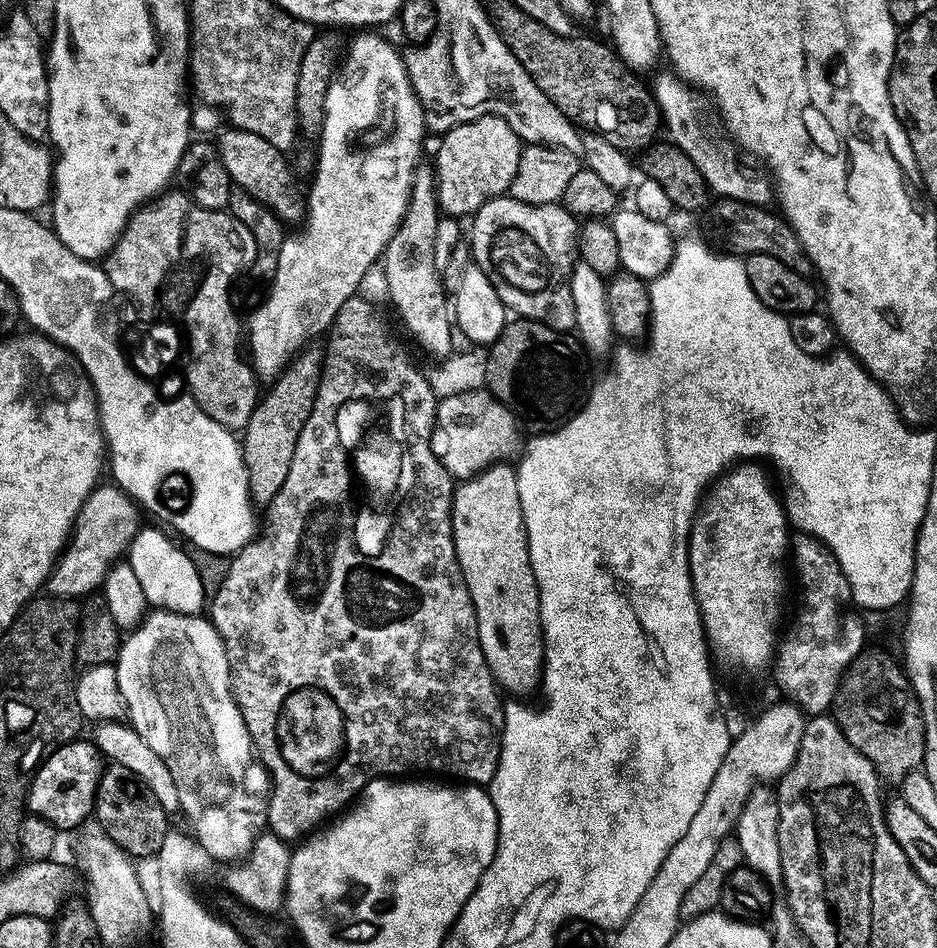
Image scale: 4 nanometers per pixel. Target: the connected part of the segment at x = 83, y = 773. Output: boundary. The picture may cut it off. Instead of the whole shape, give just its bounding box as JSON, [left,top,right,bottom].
[26,738,106,830]

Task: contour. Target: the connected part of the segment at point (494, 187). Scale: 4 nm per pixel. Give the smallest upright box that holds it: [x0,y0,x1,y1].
[434,116,522,217]

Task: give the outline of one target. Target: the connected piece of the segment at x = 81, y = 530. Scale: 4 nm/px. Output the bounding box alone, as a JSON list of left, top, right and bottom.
[46,484,140,598]

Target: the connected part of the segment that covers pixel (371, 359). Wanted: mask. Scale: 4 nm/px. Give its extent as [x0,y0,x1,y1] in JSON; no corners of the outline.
[210,294,505,842]

